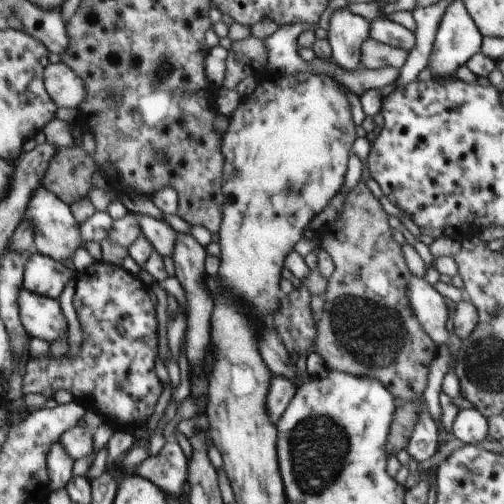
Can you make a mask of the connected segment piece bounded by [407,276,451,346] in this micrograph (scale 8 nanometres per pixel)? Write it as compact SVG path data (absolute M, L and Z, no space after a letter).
M413 276L409 279L407 297L419 323L436 346L451 341L448 324L448 306L444 297L425 279Z

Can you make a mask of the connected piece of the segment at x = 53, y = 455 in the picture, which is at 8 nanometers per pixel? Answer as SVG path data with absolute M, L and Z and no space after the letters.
M56 441L47 456L47 473L50 491L66 488L73 476L75 458L64 448L60 441Z

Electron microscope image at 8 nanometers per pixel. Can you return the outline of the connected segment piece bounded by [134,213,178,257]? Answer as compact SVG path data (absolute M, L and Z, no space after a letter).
M136 214L142 234L153 248L163 256L172 256L177 241L177 232L166 222Z

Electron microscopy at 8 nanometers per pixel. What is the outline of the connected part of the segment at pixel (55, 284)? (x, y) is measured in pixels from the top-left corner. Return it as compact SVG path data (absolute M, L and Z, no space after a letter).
M33 251L29 262L25 264L23 288L41 297L58 299L66 283L76 276L76 272L66 267L64 262Z

